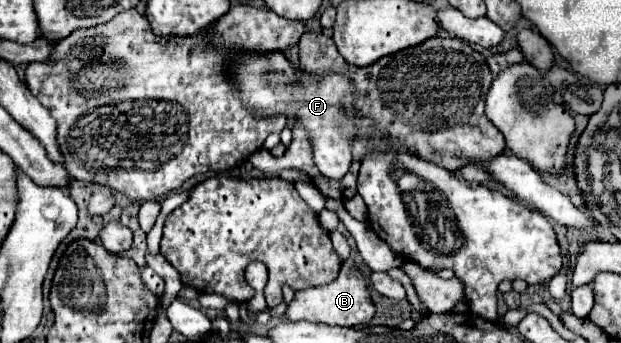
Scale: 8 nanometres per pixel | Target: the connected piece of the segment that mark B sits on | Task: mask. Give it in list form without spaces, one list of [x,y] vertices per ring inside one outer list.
[[[348,258],[344,262],[344,268],[340,270],[338,278],[330,284],[322,286],[312,286],[306,290],[298,290],[294,294],[294,300],[286,308],[286,318],[292,322],[298,320],[308,320],[308,322],[322,322],[322,324],[332,324],[332,326],[366,326],[372,316],[376,314],[372,296],[368,292],[368,284],[364,280],[364,274],[358,270],[356,262]]]

